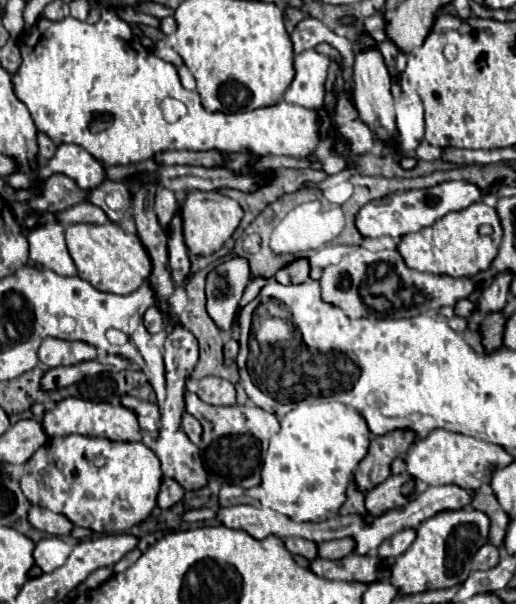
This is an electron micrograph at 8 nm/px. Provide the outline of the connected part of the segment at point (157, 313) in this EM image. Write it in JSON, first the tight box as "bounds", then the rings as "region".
{"bounds":[145,306,165,334],"region":[[[151,306],[147,312],[145,312],[145,328],[155,334],[155,332],[161,332],[165,328],[165,316],[163,312],[157,308],[157,306]]]}

